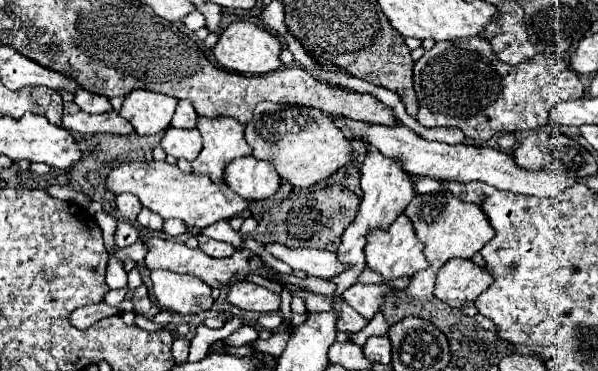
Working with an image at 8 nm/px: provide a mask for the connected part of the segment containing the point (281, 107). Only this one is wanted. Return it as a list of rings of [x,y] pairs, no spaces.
[[[260,102],[244,128],[244,136],[252,148],[252,156],[272,162],[280,178],[292,182],[296,188],[310,188],[328,178],[350,162],[352,152],[348,138],[332,120],[324,112],[306,106]]]

